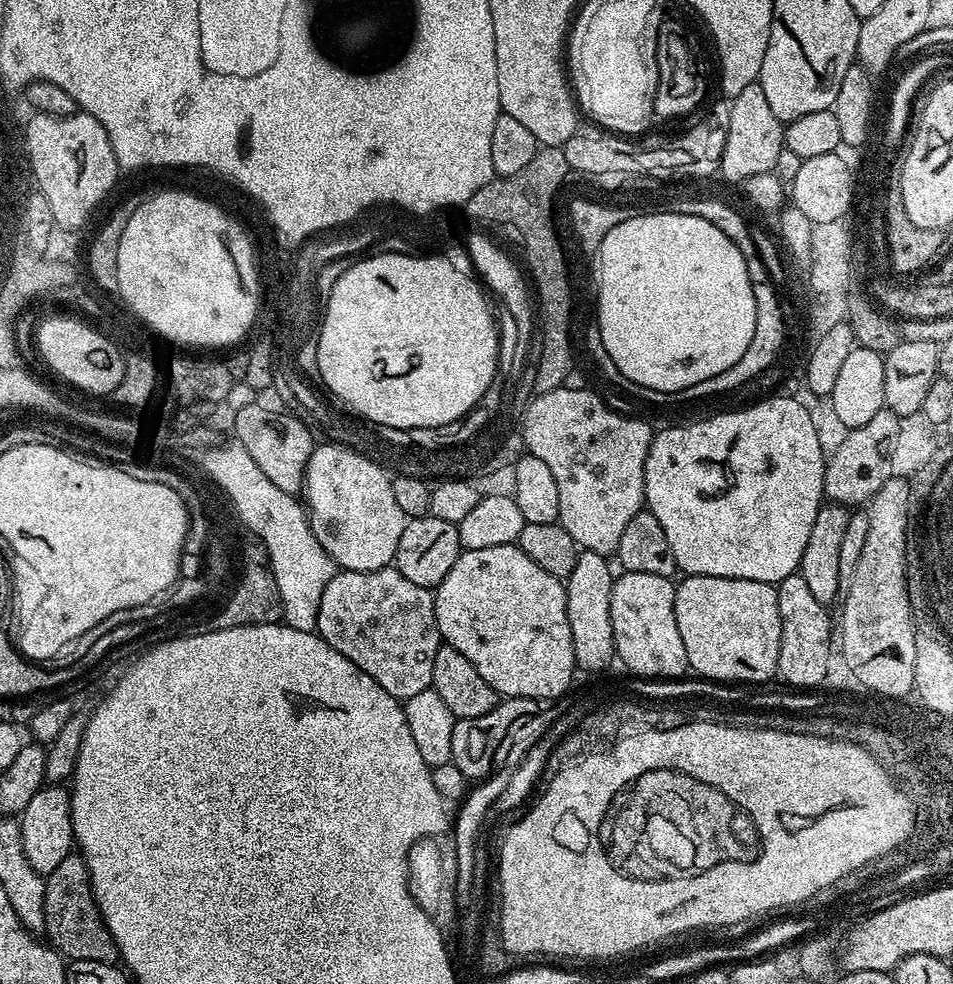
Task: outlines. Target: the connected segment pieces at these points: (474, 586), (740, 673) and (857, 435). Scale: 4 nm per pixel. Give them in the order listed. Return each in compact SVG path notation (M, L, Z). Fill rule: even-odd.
M515 544L506 546L486 546L486 550L470 550L469 552L461 551L459 558L450 566L450 574L442 578L442 582L436 585L434 589L434 614L438 622L440 639L443 643L449 644L458 654L470 661L470 666L490 682L490 686L501 697L521 696L531 700L541 702L555 702L565 695L564 691L572 684L572 675L578 672L576 659L574 658L574 638L570 638L570 618L566 614L566 594L568 593L565 581L554 578L554 574L546 574L538 562L530 562L526 554L517 548Z
M689 576L676 584L674 618L678 622L678 634L682 634L682 646L686 646L688 667L697 677L708 682L732 682L745 680L756 684L777 675L776 663L780 653L782 622L778 614L776 588L766 582L754 582L742 578L721 576Z
M882 407L878 414L874 414L874 418L870 418L870 422L848 430L842 446L827 457L824 466L824 495L831 503L864 506L874 494L878 494L878 490L882 490L884 483L893 475L891 462L897 449L900 422L901 417L895 416L889 408Z

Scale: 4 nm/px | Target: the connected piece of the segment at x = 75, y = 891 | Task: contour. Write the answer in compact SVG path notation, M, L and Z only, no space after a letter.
M73 854L62 858L60 865L46 877L44 885L46 886L44 932L47 943L69 961L89 960L116 964L118 960L116 943L112 940L110 930L104 925L100 911L96 909L96 900L92 897L92 883L88 877L84 857Z

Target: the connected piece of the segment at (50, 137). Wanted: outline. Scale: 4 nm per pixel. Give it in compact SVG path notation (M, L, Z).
M79 110L69 116L51 116L38 112L25 128L25 145L30 146L34 153L36 173L41 176L45 191L50 193L52 213L61 222L79 224L84 228L89 223L92 211L107 198L108 191L115 186L116 172L118 173L114 150L110 146L106 130L102 130L102 122L98 122L98 118L90 113Z

